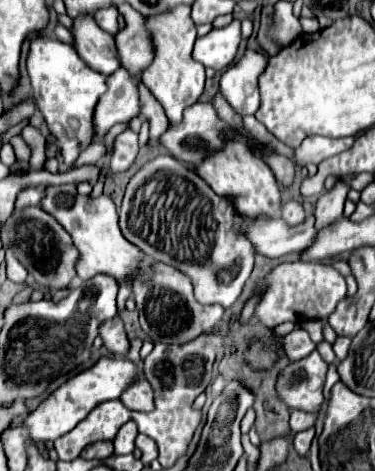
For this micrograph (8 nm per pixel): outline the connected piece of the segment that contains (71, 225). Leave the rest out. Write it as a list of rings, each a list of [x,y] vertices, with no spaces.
[[[75,185],[69,187],[47,187],[47,197],[43,199],[41,207],[51,213],[73,237],[75,247],[81,253],[81,259],[77,263],[77,275],[81,281],[87,281],[99,273],[115,277],[117,283],[127,283],[133,287],[135,281],[147,283],[153,277],[153,265],[155,261],[149,259],[139,247],[129,243],[117,223],[117,209],[115,203],[107,197],[101,195],[97,199],[81,197],[77,195]]]

